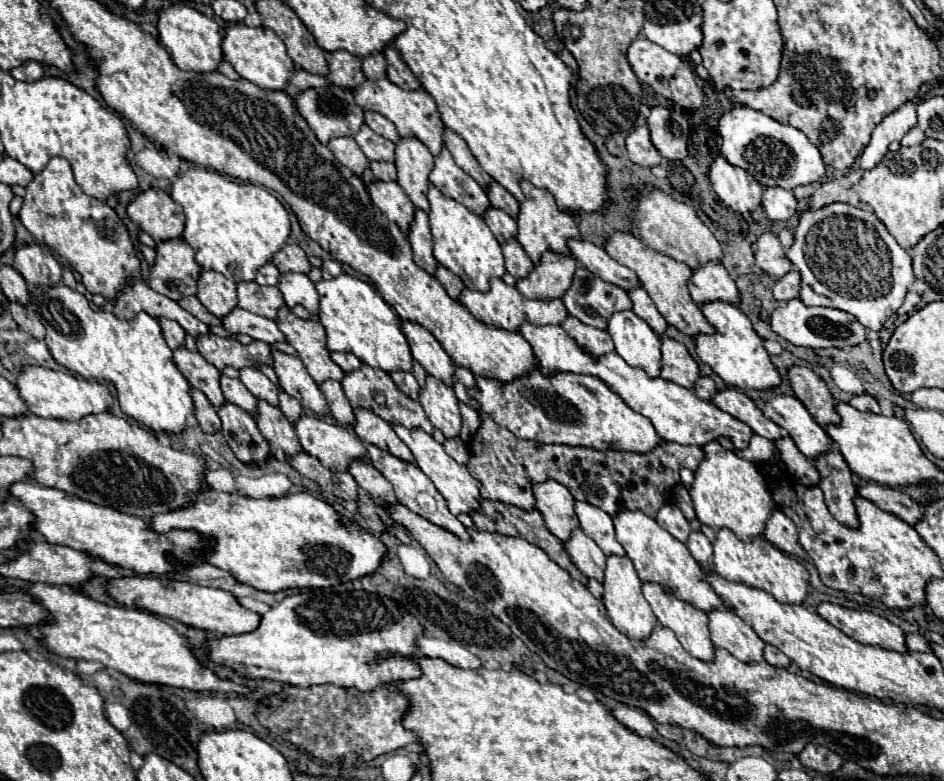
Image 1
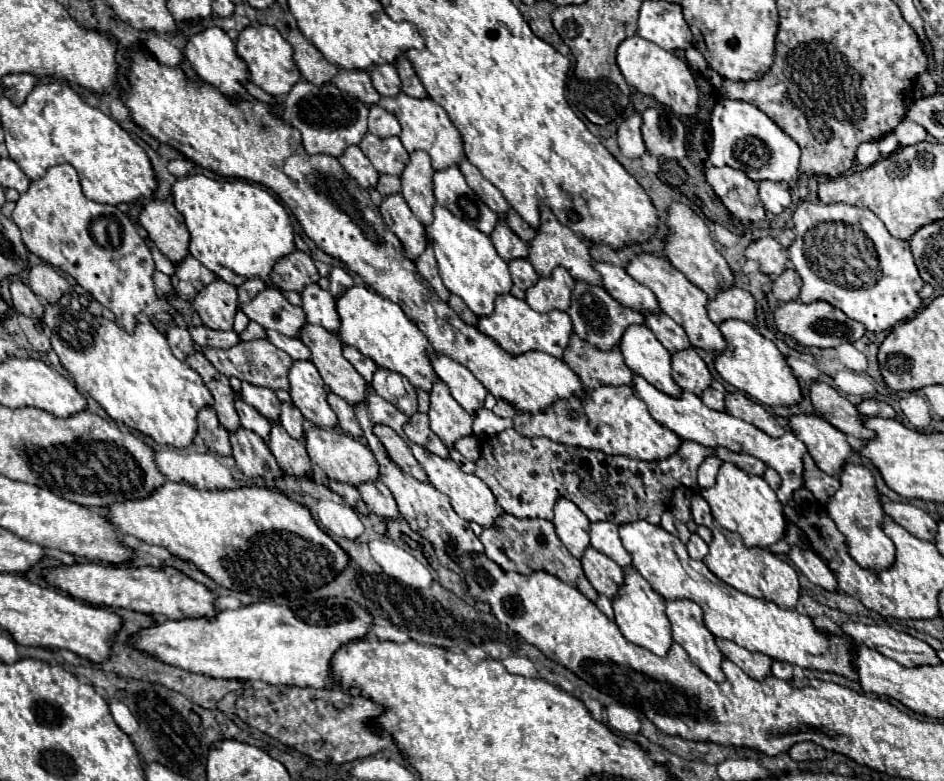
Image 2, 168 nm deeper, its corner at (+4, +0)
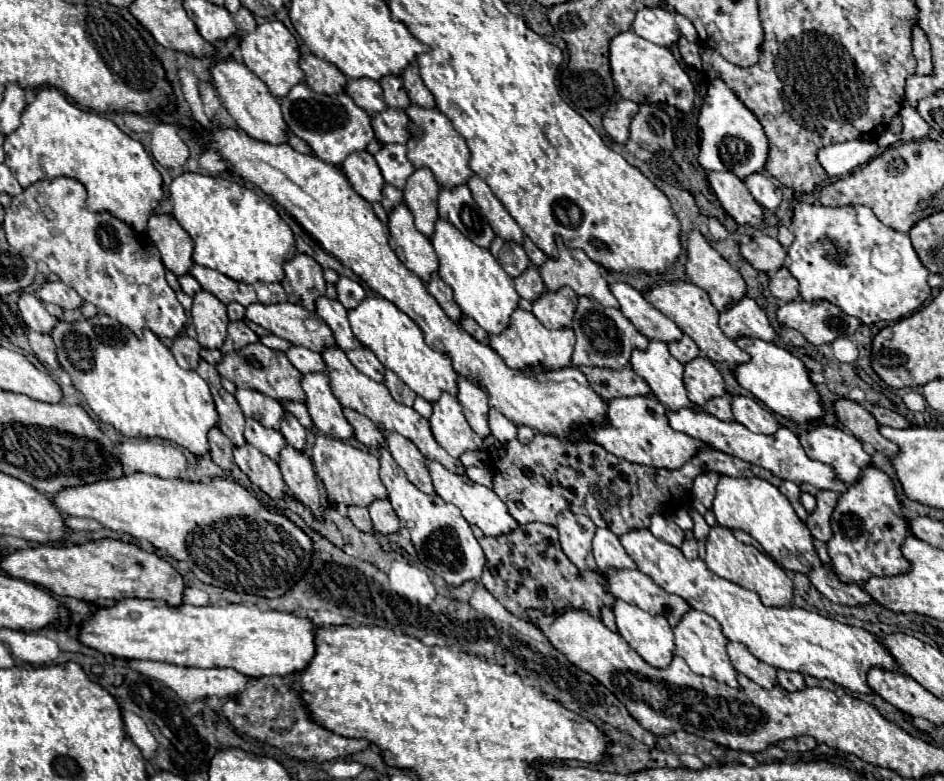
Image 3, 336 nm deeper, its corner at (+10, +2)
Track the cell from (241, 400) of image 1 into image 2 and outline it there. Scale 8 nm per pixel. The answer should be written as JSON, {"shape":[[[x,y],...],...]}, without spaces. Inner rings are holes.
{"shape":[[[240,398],[236,400],[236,410],[238,410],[238,416],[242,420],[242,426],[256,432],[266,444],[270,442],[270,420],[262,418],[262,414],[258,414],[258,410],[254,410],[252,406],[248,406],[246,402],[242,402]]]}

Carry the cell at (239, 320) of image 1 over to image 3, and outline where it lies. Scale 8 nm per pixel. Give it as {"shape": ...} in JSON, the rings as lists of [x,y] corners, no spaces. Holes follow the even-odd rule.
{"shape":[[[290,346],[286,350],[286,356],[292,362],[292,366],[298,368],[302,374],[308,374],[308,372],[326,372],[322,356],[318,352],[312,352],[312,350],[304,348],[304,346]]]}

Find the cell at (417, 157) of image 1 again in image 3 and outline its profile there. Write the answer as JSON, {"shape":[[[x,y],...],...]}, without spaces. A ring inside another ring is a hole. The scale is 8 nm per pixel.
{"shape":[[[418,168],[406,180],[404,186],[404,202],[408,210],[414,214],[414,224],[424,236],[432,236],[434,222],[438,218],[436,200],[438,200],[440,186],[434,180],[430,168]]]}

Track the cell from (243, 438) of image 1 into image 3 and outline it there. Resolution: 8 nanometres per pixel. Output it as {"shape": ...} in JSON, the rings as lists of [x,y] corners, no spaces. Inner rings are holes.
{"shape":[[[250,444],[234,446],[234,462],[270,498],[286,496],[286,484],[282,480],[282,472],[278,464],[270,460],[266,454],[262,454],[258,448]]]}

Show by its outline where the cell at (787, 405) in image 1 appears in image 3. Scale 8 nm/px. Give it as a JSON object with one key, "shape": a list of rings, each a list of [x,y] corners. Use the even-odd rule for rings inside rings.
{"shape":[[[818,424],[804,434],[804,440],[808,458],[832,466],[844,484],[854,484],[862,468],[870,464],[870,456],[848,430]]]}

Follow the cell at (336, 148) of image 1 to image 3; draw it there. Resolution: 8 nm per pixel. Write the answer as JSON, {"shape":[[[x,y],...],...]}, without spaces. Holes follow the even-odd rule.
{"shape":[[[366,150],[352,152],[352,156],[348,156],[342,162],[342,166],[344,166],[344,174],[346,174],[348,182],[364,200],[380,202],[384,178],[370,152],[366,152]]]}

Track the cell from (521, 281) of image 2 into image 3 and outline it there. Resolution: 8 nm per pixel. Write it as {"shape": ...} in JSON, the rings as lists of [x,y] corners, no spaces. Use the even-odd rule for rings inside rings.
{"shape":[[[528,266],[520,276],[514,278],[514,284],[516,284],[516,292],[528,302],[534,302],[546,290],[536,266]]]}

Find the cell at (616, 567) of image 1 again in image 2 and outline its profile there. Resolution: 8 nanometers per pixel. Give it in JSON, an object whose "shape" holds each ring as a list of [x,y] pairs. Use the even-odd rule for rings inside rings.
{"shape":[[[624,568],[626,570],[626,582],[618,594],[618,598],[612,600],[614,614],[616,614],[616,624],[624,638],[632,644],[638,644],[656,656],[666,656],[670,646],[672,646],[672,630],[670,630],[670,620],[664,612],[664,598],[634,570],[634,568]]]}

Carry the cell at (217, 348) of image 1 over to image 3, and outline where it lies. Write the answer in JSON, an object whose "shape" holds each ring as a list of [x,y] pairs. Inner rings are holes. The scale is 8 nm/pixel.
{"shape":[[[260,342],[248,344],[244,348],[240,348],[238,352],[224,354],[222,360],[216,364],[216,370],[222,378],[232,380],[238,388],[252,388],[252,390],[258,390],[258,392],[274,398],[274,400],[304,402],[304,398],[306,398],[300,384],[298,384],[302,374],[290,364],[286,354],[280,350],[270,350]]]}

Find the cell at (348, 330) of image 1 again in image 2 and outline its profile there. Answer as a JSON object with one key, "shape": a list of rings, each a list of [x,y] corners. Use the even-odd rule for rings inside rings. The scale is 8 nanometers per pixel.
{"shape":[[[354,286],[338,298],[336,308],[342,320],[342,326],[340,326],[342,344],[356,346],[362,354],[372,358],[380,368],[400,372],[410,380],[414,388],[422,388],[426,392],[432,390],[432,384],[438,378],[432,368],[432,356],[436,356],[436,352],[430,346],[428,338],[402,312],[398,304],[378,296],[374,290],[366,286]]]}

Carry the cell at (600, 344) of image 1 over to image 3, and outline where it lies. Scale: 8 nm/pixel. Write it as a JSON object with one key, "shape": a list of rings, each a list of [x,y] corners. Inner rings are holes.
{"shape":[[[584,366],[580,370],[588,378],[592,390],[602,400],[620,398],[620,396],[646,396],[646,394],[650,394],[650,386],[630,366],[624,366],[620,370]]]}

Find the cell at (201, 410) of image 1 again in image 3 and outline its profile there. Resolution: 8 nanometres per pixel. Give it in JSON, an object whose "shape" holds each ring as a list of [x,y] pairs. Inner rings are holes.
{"shape":[[[212,428],[208,432],[208,444],[210,444],[210,456],[214,464],[218,464],[222,470],[230,470],[234,466],[232,460],[234,444],[220,432],[220,428]]]}

